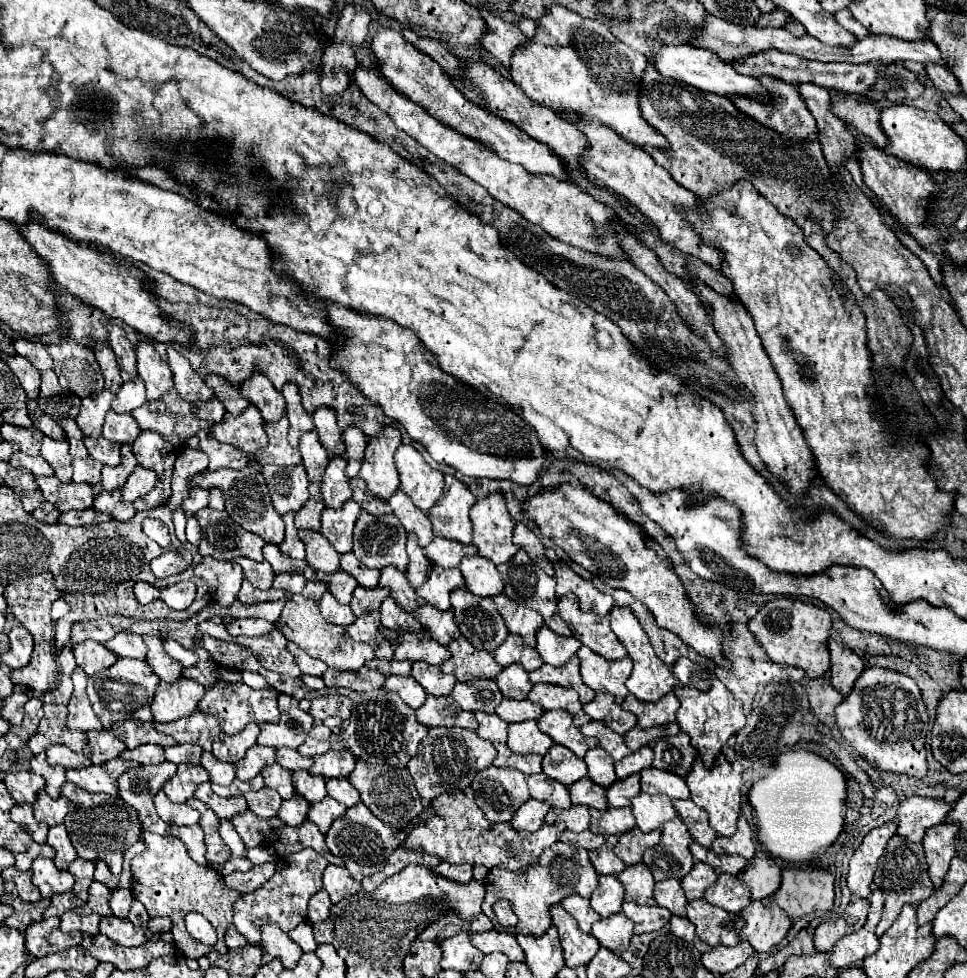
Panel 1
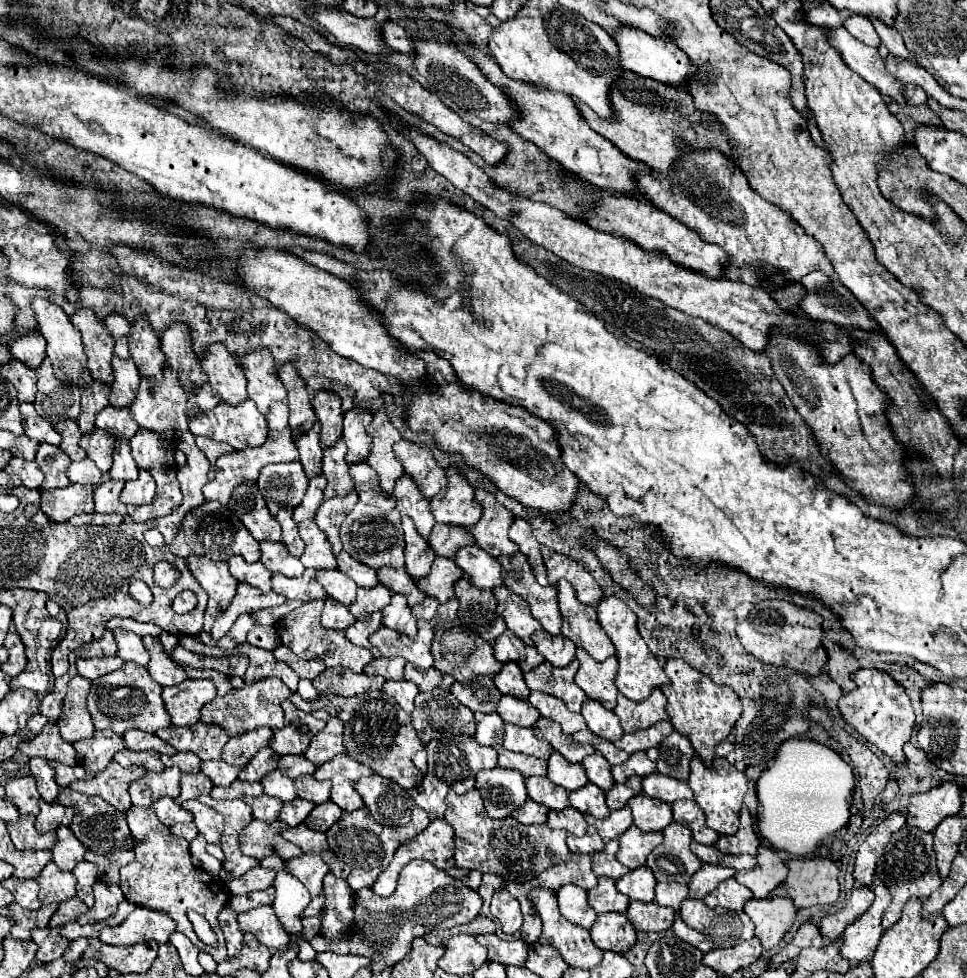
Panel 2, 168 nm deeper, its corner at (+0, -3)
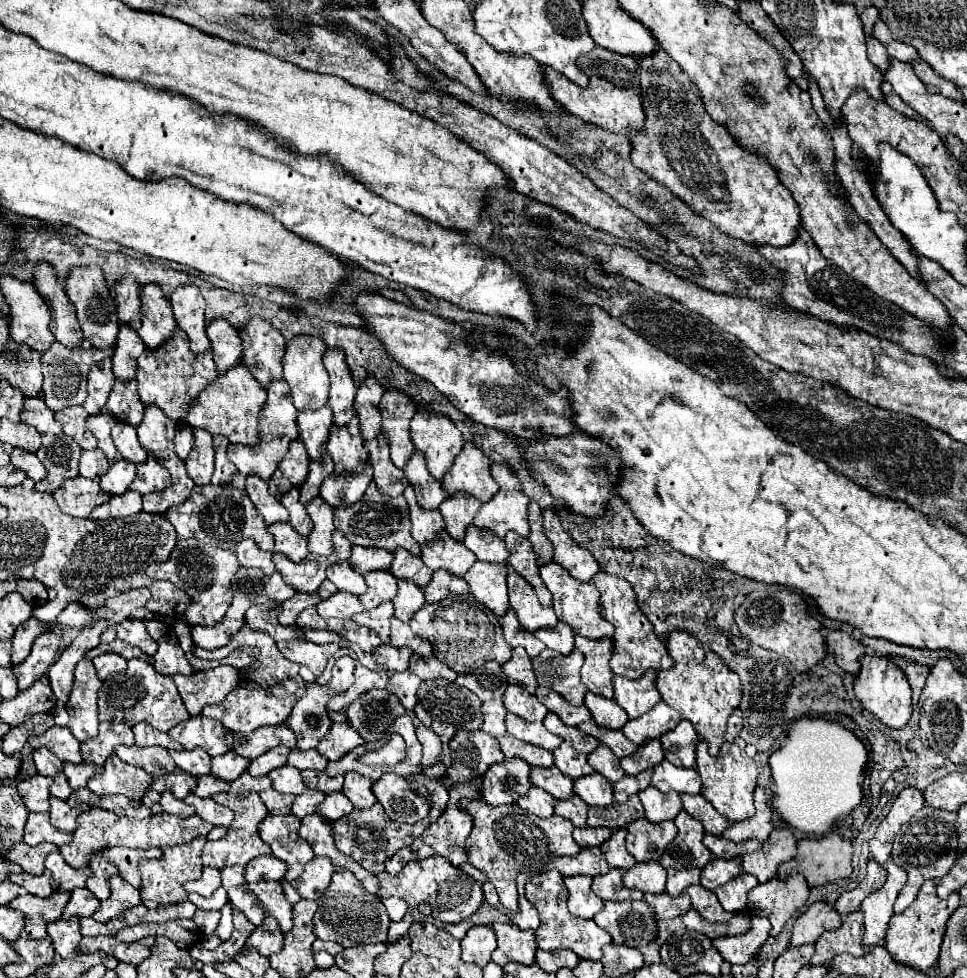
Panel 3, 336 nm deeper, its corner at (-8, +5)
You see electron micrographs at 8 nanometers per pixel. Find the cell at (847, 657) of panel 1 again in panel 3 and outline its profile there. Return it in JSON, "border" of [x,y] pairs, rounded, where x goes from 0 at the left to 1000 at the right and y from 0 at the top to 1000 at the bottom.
{"border":[[[863,644],[855,648],[855,658],[861,663],[863,667],[863,677],[866,681],[870,681],[874,687],[886,691],[890,679],[890,671],[895,671],[895,663],[890,656],[886,656],[884,652],[880,652],[876,646]]]}

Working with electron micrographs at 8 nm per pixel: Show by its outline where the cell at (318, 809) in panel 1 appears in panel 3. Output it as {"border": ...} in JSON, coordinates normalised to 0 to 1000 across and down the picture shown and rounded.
{"border":[[[355,810],[338,812],[332,826],[330,826],[330,832],[336,834],[340,840],[351,838],[353,834],[359,834],[361,830],[365,830],[365,822],[361,820],[361,816],[355,814]]]}

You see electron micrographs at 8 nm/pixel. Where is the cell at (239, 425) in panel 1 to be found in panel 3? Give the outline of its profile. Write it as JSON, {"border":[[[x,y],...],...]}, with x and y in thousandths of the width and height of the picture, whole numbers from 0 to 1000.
{"border":[[[243,374],[233,382],[226,382],[220,393],[216,393],[195,415],[193,434],[200,438],[210,438],[216,444],[229,444],[237,452],[262,456],[268,450],[268,423],[274,415],[276,399],[262,389],[262,382],[251,374]]]}

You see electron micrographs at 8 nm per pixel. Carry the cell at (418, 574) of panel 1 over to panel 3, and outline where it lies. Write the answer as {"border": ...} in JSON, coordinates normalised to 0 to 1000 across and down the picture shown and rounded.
{"border":[[[423,497],[417,503],[421,515],[423,515],[423,528],[425,528],[425,546],[429,550],[431,556],[444,556],[444,552],[448,552],[448,548],[452,548],[452,544],[460,542],[460,536],[456,532],[456,524],[454,521],[440,521],[431,515],[427,499]]]}

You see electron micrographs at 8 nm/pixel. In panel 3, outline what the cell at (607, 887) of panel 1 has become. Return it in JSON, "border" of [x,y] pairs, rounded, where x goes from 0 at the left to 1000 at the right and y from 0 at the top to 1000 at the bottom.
{"border":[[[632,888],[626,896],[613,898],[613,912],[622,920],[663,920],[665,914],[661,910],[650,910],[644,906],[644,894],[642,888]]]}

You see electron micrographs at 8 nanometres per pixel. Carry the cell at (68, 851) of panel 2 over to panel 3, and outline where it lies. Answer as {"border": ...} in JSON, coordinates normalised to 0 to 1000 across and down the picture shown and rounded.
{"border":[[[94,826],[90,830],[84,830],[80,836],[80,847],[75,851],[75,859],[67,865],[63,865],[63,873],[67,881],[75,888],[86,888],[92,883],[92,877],[113,865],[133,865],[133,867],[158,867],[158,865],[181,865],[181,863],[191,863],[202,855],[214,855],[214,851],[220,847],[214,838],[208,838],[208,834],[200,832],[195,836],[187,834],[177,834],[173,830],[158,832],[154,836],[138,838],[129,834],[121,834],[117,830],[104,828],[104,826]]]}

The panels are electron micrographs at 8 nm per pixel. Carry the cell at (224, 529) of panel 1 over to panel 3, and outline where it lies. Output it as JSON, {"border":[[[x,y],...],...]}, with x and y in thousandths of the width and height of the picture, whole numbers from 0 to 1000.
{"border":[[[237,495],[202,497],[198,507],[189,515],[179,517],[171,524],[171,530],[181,538],[187,550],[204,550],[231,562],[241,562],[243,556],[247,556],[249,552],[260,550],[270,562],[282,562],[282,548],[278,548],[272,528],[266,524],[253,501],[241,499]]]}

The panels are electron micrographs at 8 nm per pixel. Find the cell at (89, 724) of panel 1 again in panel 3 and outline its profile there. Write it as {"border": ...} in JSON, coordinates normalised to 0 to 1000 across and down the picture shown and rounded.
{"border":[[[86,673],[78,683],[78,697],[73,703],[73,712],[67,720],[71,728],[71,746],[80,757],[92,757],[100,753],[100,706],[104,703],[104,695],[98,689],[96,677]]]}

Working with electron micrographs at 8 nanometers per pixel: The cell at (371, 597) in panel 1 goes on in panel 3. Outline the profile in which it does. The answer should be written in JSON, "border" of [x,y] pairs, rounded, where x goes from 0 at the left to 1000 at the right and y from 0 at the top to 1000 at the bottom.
{"border":[[[402,583],[382,585],[377,587],[377,595],[380,595],[380,605],[371,609],[377,624],[384,624],[394,616],[406,613],[406,609],[411,607],[411,591]]]}

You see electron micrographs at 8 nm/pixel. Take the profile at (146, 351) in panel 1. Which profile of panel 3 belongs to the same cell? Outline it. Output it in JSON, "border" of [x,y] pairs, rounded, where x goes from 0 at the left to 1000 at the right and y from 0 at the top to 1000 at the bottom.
{"border":[[[150,290],[146,294],[146,329],[142,342],[154,358],[162,358],[183,335],[177,311],[162,290]]]}

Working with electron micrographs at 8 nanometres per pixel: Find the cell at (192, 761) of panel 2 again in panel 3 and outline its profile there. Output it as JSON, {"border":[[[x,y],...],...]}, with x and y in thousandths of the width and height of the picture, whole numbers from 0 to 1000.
{"border":[[[210,765],[187,767],[187,769],[175,767],[175,771],[177,771],[177,775],[181,777],[181,781],[183,781],[187,787],[191,787],[191,789],[195,789],[195,791],[200,791],[200,793],[216,791],[216,779],[218,779],[218,775],[216,775],[216,771],[214,771]]]}

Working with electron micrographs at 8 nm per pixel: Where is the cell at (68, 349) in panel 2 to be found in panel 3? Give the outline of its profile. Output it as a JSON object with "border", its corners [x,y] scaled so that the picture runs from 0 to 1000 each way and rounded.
{"border":[[[40,268],[36,274],[36,294],[53,317],[53,337],[59,350],[69,356],[84,356],[86,339],[82,335],[78,315],[49,268]]]}

